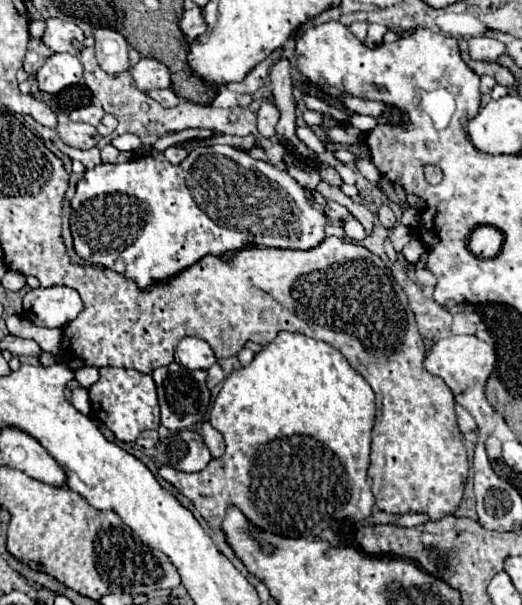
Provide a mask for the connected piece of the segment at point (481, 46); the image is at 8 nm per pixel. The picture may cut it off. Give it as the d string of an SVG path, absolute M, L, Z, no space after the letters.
M479 36L469 40L469 54L473 60L485 60L485 62L495 62L501 54L505 54L505 44L489 38L489 36Z

